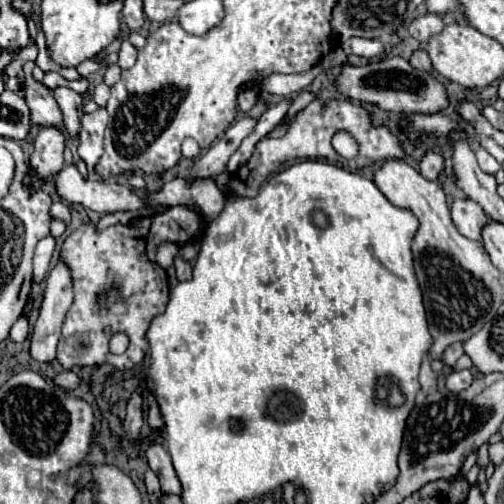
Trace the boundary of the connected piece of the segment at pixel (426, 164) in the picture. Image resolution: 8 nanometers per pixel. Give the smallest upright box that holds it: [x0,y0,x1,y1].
[420,151,444,181]

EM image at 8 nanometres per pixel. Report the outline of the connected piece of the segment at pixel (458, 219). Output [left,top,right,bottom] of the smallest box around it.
[452,199,486,239]

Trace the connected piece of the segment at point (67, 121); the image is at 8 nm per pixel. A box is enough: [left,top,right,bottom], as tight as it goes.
[54,87,82,135]

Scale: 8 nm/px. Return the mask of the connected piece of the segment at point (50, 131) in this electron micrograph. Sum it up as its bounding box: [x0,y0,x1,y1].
[28,127,66,187]

